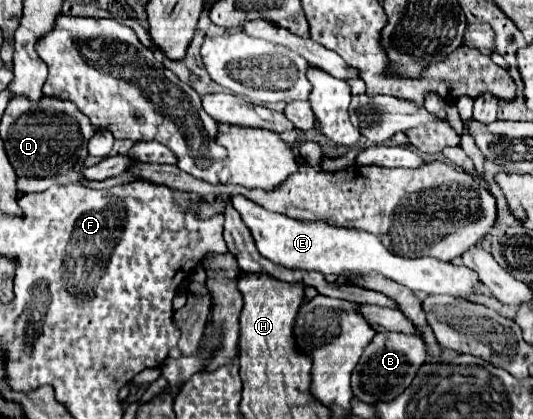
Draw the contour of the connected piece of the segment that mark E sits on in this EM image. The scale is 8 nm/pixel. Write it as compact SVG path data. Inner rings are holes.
M242 195L228 197L230 205L240 213L244 225L250 229L250 235L256 243L256 249L262 257L284 265L292 269L316 269L324 275L340 275L340 273L382 273L384 277L390 277L398 281L400 285L410 287L412 291L422 289L426 293L446 293L446 295L466 295L474 293L474 287L480 283L478 275L472 269L466 269L466 265L454 265L444 263L434 257L420 257L420 259L406 259L390 253L378 237L362 231L350 231L350 229L338 229L332 225L320 223L302 223L294 221L290 217L282 217L278 213L270 213L262 209L260 205L254 205L250 199Z

